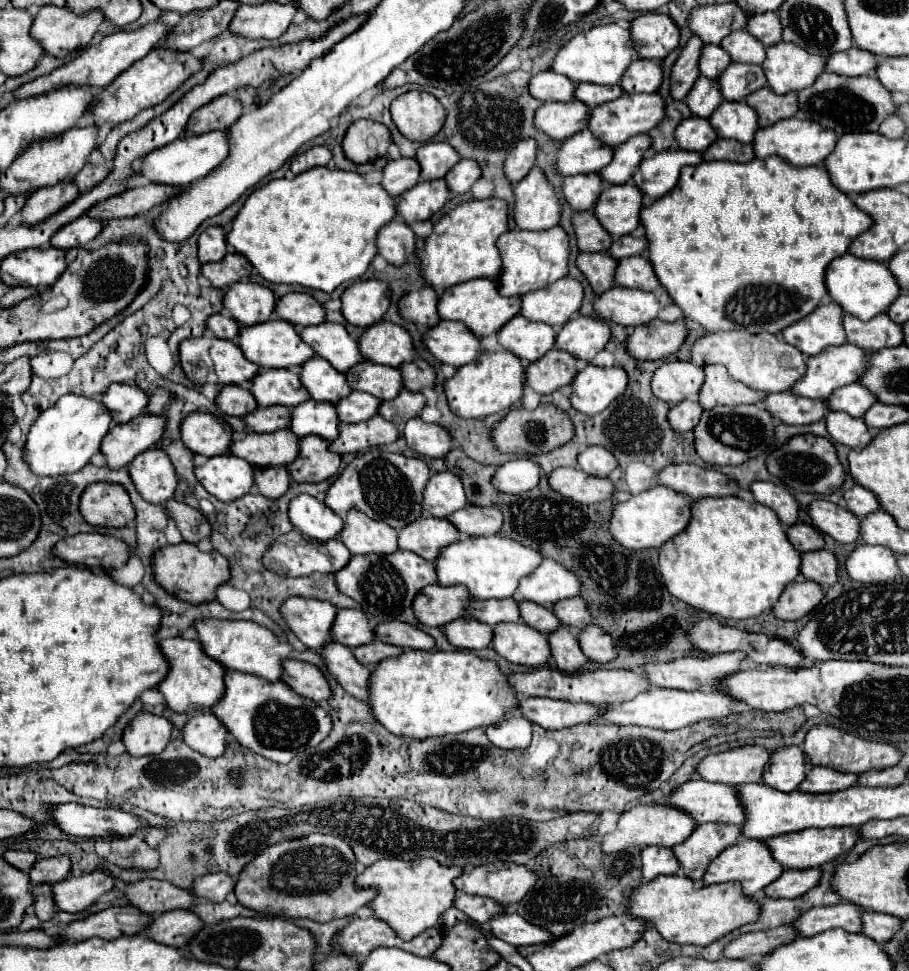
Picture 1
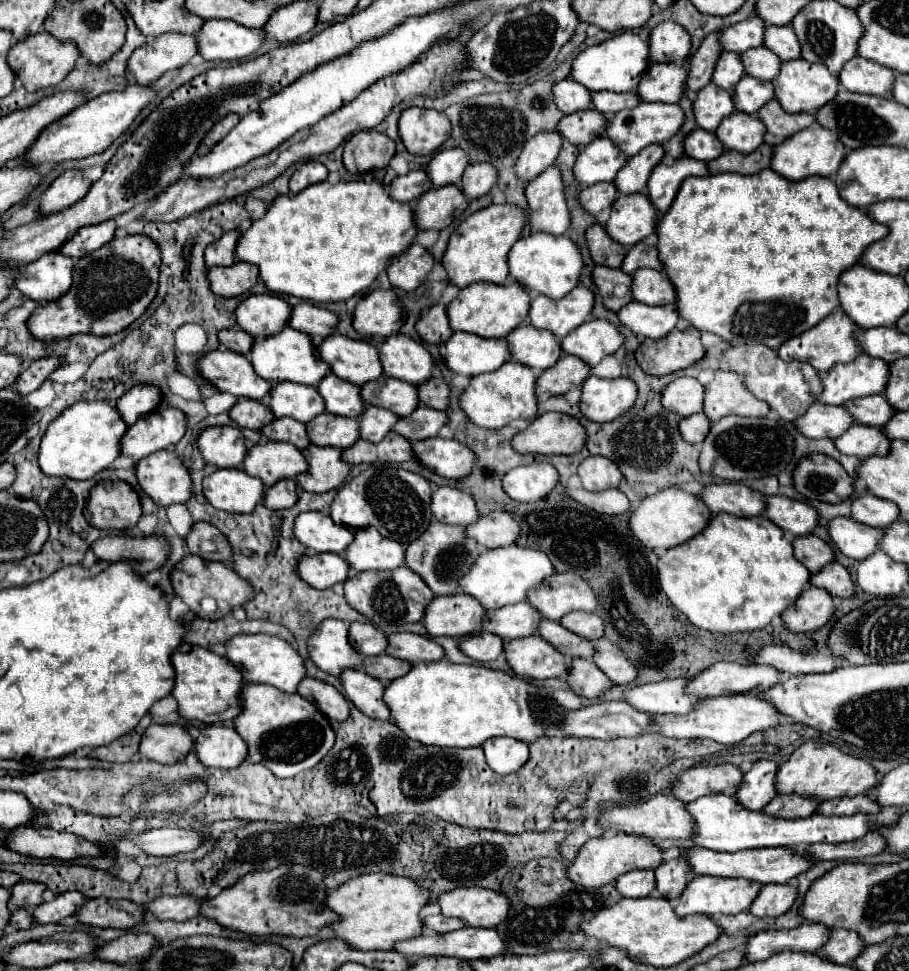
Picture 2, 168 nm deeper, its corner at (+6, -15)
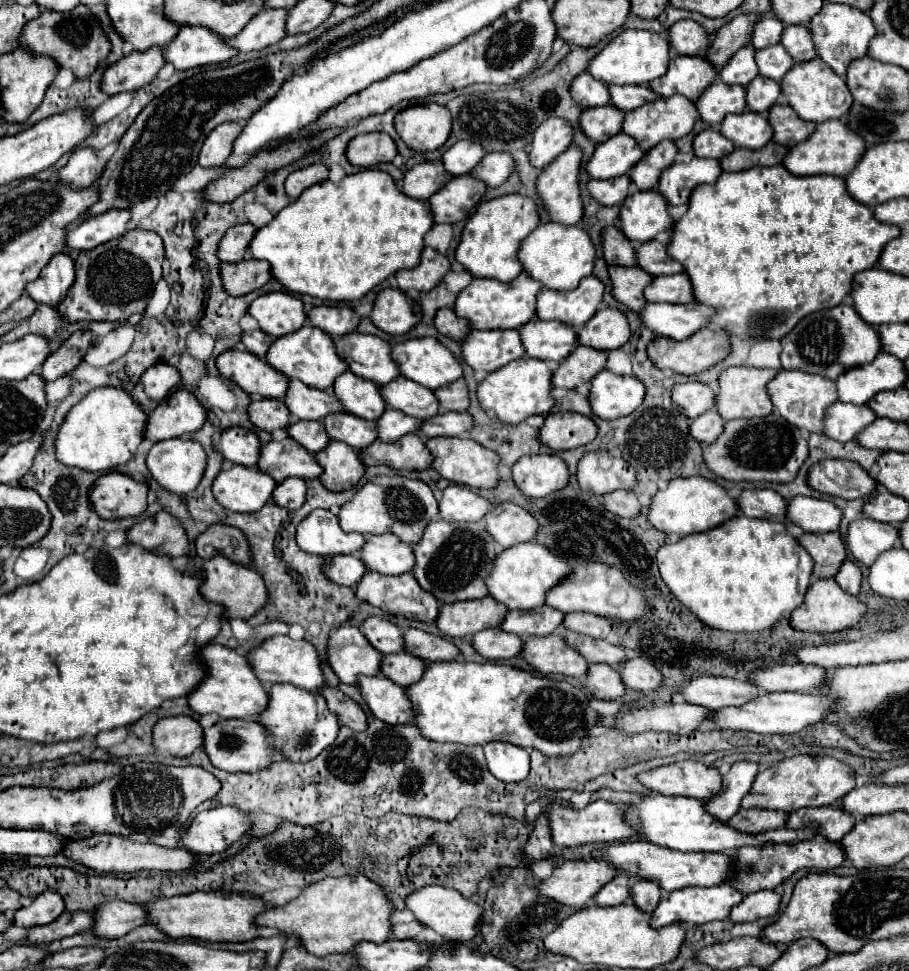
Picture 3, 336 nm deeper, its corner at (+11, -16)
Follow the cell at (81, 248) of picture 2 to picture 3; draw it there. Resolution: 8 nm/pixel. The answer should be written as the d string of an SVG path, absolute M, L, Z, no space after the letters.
M120 208L86 218L82 224L78 224L68 232L68 246L74 250L92 250L98 244L122 236L126 232L128 220L130 210Z

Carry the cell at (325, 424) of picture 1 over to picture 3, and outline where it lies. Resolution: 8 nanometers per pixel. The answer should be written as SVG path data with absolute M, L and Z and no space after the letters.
M330 414L324 418L330 440L340 440L356 450L362 450L376 442L376 422L362 420L352 414Z

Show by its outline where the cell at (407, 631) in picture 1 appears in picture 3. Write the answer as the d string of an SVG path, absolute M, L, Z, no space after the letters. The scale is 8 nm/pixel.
M410 628L404 632L406 652L426 660L426 662L442 662L442 660L458 660L462 658L460 650L446 638L422 632L418 628Z

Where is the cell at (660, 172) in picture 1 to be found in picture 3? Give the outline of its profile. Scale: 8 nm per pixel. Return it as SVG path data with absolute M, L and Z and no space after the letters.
M692 158L688 164L672 164L660 176L658 190L664 194L668 204L686 204L692 190L700 184L714 184L722 174L718 160Z

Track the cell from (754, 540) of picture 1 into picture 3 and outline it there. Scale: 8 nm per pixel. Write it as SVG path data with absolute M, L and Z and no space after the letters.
M736 516L708 532L684 536L676 542L668 542L658 550L658 568L662 580L670 592L704 622L706 626L728 630L728 632L762 632L772 628L780 616L790 614L804 602L804 594L810 586L812 564L810 554L788 534L782 522L756 520Z

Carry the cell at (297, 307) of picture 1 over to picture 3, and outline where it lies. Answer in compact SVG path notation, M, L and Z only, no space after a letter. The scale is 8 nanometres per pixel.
M316 306L308 312L308 322L330 336L344 336L358 328L360 314L350 306Z

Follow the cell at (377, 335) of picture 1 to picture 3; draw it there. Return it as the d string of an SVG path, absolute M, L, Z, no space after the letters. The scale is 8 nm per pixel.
M410 338L392 350L402 374L430 390L462 378L460 360L436 338Z

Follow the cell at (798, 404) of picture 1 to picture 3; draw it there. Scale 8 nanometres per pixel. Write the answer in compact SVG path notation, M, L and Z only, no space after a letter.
M836 402L830 406L826 414L824 434L838 442L850 442L874 420L876 420L876 414L866 404L856 406L856 404Z

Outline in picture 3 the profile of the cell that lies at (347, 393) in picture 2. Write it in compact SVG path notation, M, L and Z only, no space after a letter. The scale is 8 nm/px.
M352 372L340 374L334 382L334 394L344 410L364 420L378 420L386 410L380 388L380 384L372 384L372 380L364 380Z

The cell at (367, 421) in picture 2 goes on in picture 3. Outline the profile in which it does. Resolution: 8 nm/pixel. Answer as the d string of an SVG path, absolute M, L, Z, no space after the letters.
M388 408L382 414L382 418L378 420L378 438L382 442L396 442L398 438L402 438L406 434L416 434L420 430L420 424L422 422L416 420L414 416Z

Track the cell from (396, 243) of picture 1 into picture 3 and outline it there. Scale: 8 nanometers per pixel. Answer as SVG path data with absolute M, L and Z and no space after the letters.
M424 248L422 260L412 270L400 270L396 274L398 286L402 292L416 290L416 292L430 292L434 290L442 278L450 272L450 260L436 252L434 248Z

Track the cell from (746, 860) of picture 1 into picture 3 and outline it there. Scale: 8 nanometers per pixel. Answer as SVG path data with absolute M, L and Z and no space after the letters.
M718 884L712 888L682 888L670 894L664 894L658 908L652 912L650 918L650 926L652 928L662 928L674 922L680 924L706 924L706 922L714 922L714 920L726 920L730 916L730 910L742 900L742 894L738 890L734 890L730 884Z

